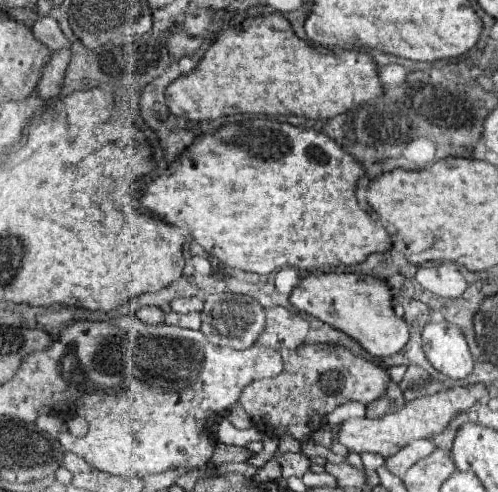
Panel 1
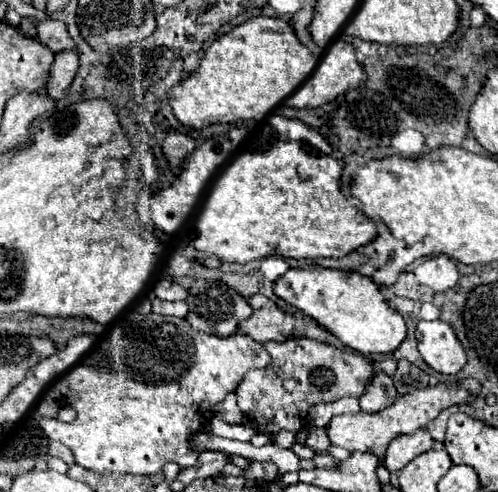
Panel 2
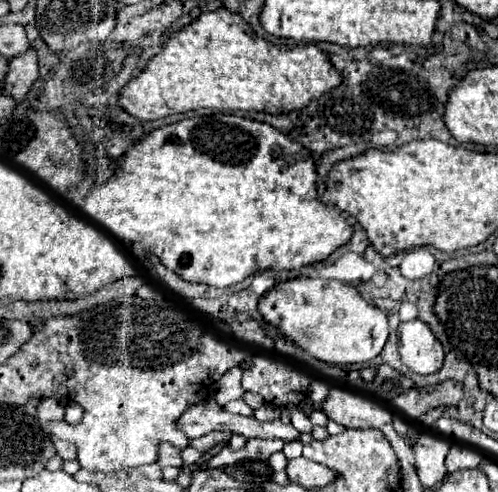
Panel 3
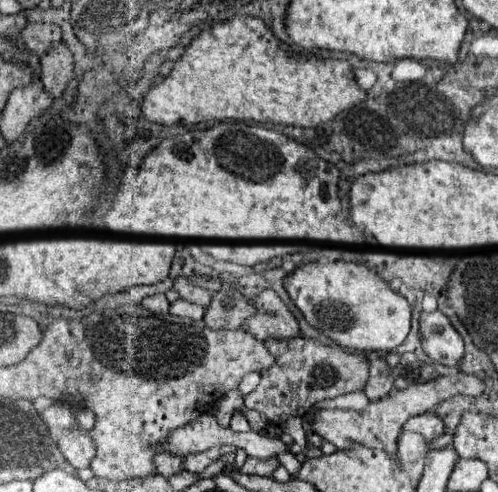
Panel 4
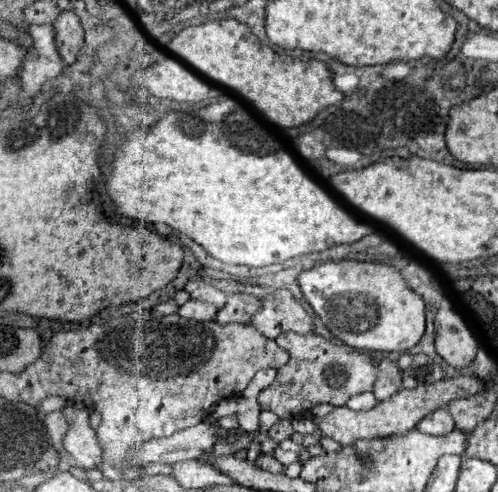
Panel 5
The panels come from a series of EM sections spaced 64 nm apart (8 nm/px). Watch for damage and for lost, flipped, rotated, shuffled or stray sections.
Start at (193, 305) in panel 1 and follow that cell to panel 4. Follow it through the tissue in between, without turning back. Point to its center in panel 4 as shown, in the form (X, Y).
(194, 294)

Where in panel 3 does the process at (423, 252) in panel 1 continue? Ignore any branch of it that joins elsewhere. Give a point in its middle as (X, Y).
(424, 195)

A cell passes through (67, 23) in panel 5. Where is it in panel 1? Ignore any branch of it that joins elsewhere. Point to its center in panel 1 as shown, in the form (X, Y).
(51, 86)

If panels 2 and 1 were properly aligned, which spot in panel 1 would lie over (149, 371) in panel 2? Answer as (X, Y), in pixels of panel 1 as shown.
(160, 379)

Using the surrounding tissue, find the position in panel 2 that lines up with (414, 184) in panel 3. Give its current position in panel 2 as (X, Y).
(436, 190)

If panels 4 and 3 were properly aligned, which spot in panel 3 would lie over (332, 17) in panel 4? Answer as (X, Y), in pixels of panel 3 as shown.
(299, 4)

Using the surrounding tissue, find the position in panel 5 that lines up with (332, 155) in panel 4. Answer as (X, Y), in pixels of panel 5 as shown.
(317, 155)

